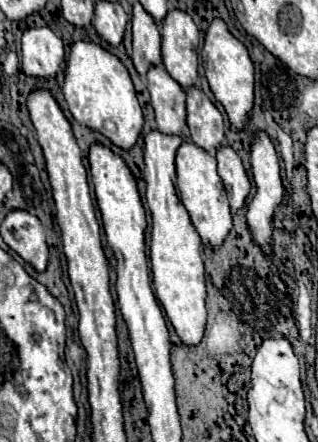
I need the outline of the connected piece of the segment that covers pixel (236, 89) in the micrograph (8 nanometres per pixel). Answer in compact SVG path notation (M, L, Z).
M215 19L205 35L205 45L201 51L203 69L209 81L209 87L215 95L215 99L225 107L225 113L231 121L231 125L237 131L243 131L251 121L251 109L253 109L253 63L249 59L247 49L229 33L227 25L221 19Z

